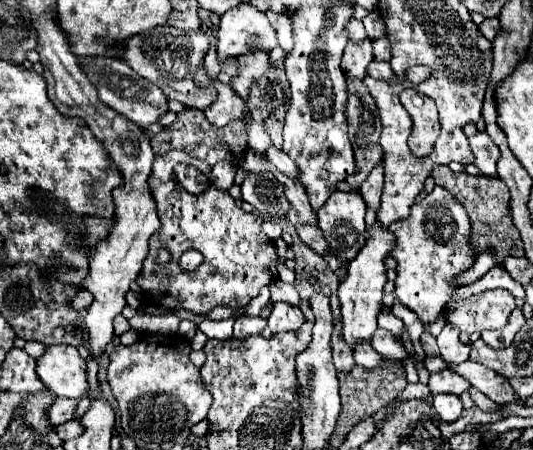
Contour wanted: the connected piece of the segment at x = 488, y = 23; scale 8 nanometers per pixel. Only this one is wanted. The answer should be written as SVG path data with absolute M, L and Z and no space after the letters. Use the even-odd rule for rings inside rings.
M493 17L493 19L485 19L485 21L479 25L479 31L483 33L483 37L487 37L489 41L493 41L493 39L501 33L499 19L497 19L497 17Z

